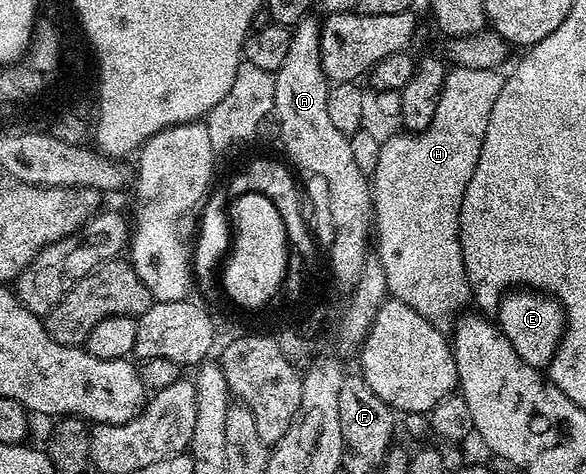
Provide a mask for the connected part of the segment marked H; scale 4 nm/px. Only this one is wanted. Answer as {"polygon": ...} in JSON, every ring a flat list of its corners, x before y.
{"polygon":[[451,68,432,123,423,133,387,140,372,174,376,255,386,275,386,292,435,323,461,314,472,297,462,258,458,216,503,80,497,69]]}

